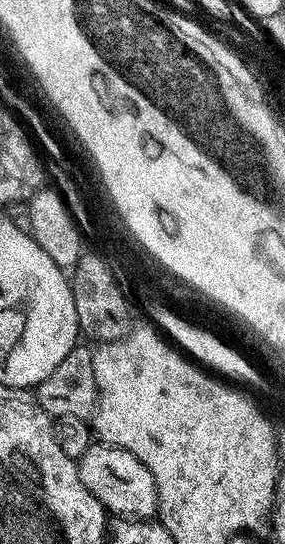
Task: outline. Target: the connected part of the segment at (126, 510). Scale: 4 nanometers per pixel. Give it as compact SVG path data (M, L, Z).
M96 440L77 460L81 483L103 504L108 514L115 517L151 519L156 516L159 496L153 475L133 451L125 451L116 445L106 445Z

